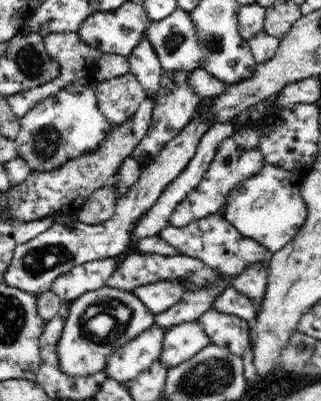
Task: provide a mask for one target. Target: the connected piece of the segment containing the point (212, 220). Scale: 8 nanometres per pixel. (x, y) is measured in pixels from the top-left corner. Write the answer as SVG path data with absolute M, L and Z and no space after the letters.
M222 213L200 218L200 220L190 222L190 224L183 227L168 224L158 235L170 246L177 248L182 255L201 260L222 277L234 278L244 273L246 269L254 264L268 263L273 254L264 249L260 243L256 243L256 241L238 233L236 228L223 218Z

